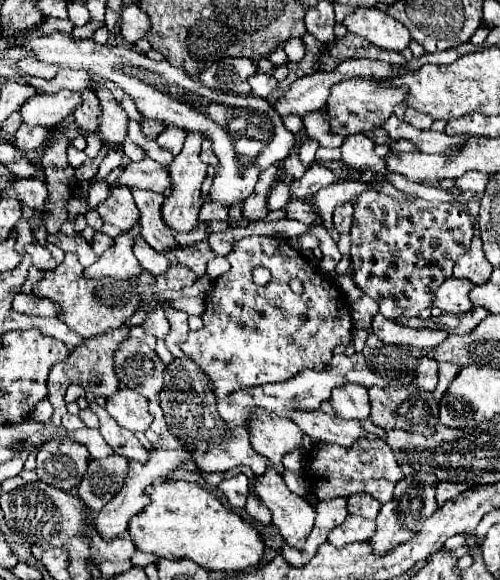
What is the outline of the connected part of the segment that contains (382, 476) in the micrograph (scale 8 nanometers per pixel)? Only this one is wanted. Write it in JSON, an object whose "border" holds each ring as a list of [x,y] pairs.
{"border":[[[360,439],[350,451],[340,445],[326,445],[320,453],[310,455],[308,473],[314,473],[314,493],[318,499],[334,499],[334,497],[350,497],[354,493],[370,493],[380,503],[392,499],[392,491],[404,473],[390,451],[390,445],[384,439]]]}

